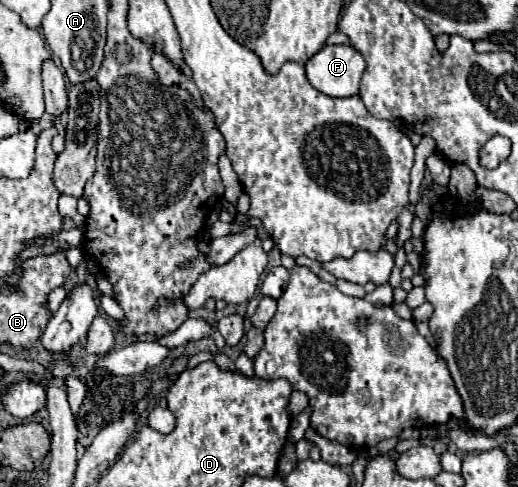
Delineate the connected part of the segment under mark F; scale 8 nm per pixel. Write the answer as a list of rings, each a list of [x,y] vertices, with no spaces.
[[[326,44],[305,65],[310,84],[328,96],[352,96],[358,94],[360,78],[364,72],[364,58],[352,46]]]

